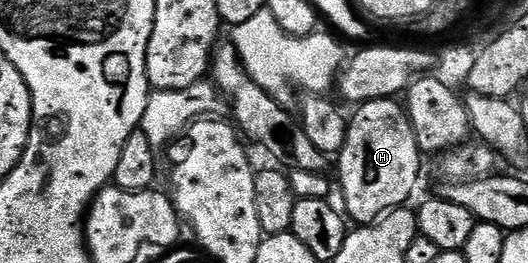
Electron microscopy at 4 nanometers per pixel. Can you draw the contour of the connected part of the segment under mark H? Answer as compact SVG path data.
M394 99L372 100L361 104L361 106L359 106L355 111L358 112L356 112L355 115L351 114L348 119L350 128L348 129L348 137L344 141L344 149L339 151L336 156L336 171L338 167L338 183L342 186L342 199L346 202L346 207L344 206L345 214L349 216L351 220L354 218L355 220L353 222L355 224L365 225L368 223L373 223L376 219L382 218L387 211L393 211L394 208L409 204L411 202L409 200L410 194L417 189L418 178L422 175L422 162L424 162L424 156L422 154L422 150L420 150L420 148L416 145L416 133L410 124L410 116L407 115L406 108L401 102L395 101Z

